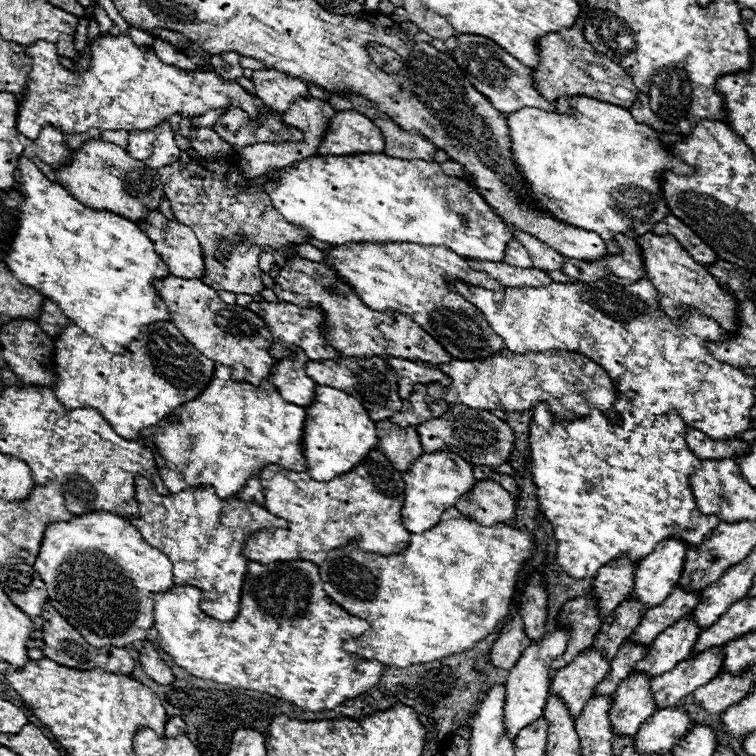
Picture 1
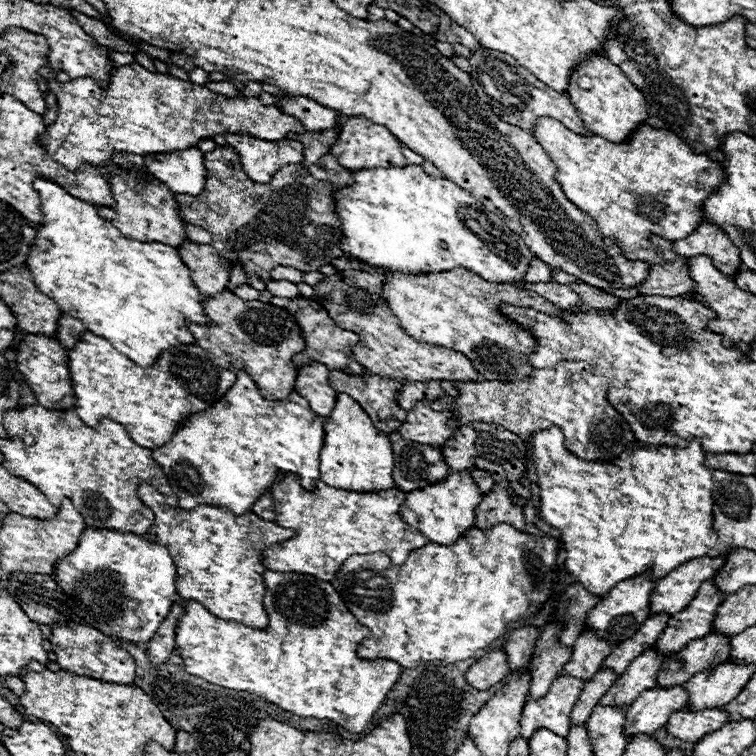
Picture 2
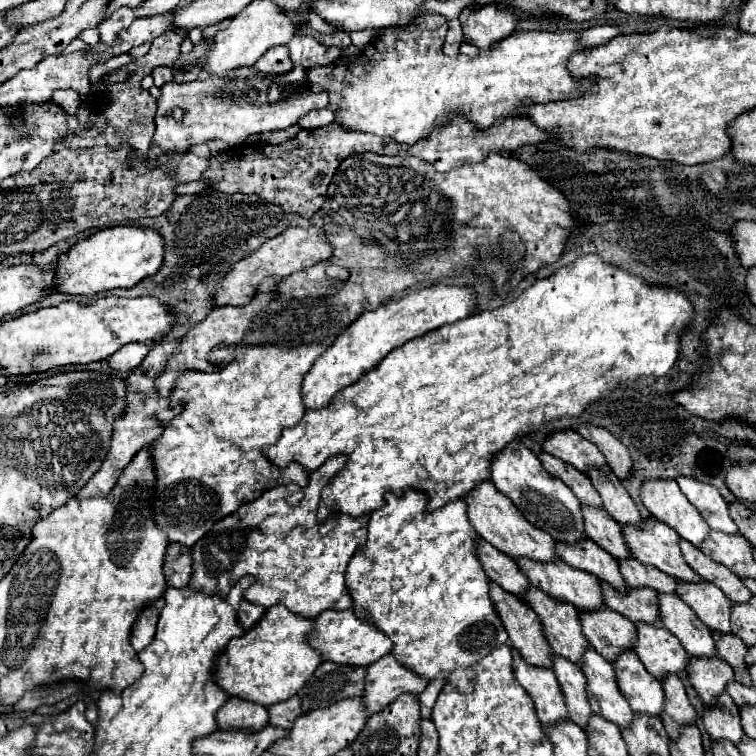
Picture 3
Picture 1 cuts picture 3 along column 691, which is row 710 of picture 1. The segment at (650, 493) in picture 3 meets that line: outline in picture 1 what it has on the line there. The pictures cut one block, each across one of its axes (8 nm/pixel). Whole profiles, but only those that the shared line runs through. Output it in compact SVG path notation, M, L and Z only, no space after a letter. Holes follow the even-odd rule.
M550 630L542 640L538 642L532 642L524 656L512 666L510 674L508 674L508 680L504 684L506 688L506 702L504 702L504 728L508 732L508 738L516 738L516 734L528 726L532 720L540 718L542 716L542 710L544 710L544 704L548 700L548 688L550 688L550 664L554 658L558 658L564 650L566 650L566 640L568 640L568 634L564 630Z

